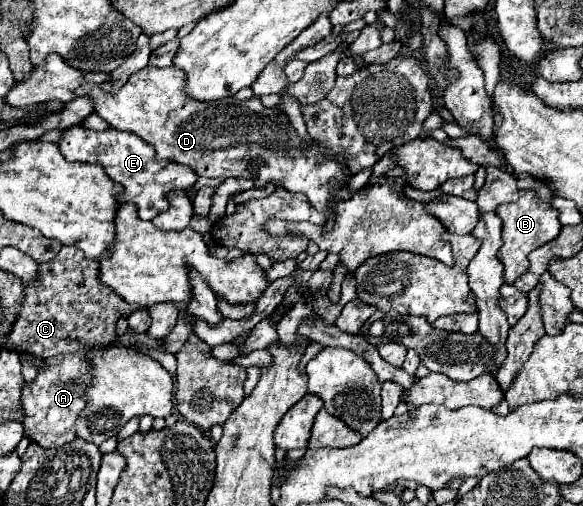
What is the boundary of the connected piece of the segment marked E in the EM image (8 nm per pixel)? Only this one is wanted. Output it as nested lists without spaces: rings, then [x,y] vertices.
[[[72,126],[64,132],[58,146],[70,162],[98,162],[104,166],[108,178],[124,186],[124,194],[120,194],[118,200],[136,204],[138,216],[142,220],[152,220],[156,214],[168,210],[168,194],[174,190],[190,190],[198,180],[198,176],[188,166],[178,166],[178,162],[170,160],[156,160],[154,148],[150,144],[130,132],[118,132],[114,128],[96,132],[82,126]]]

